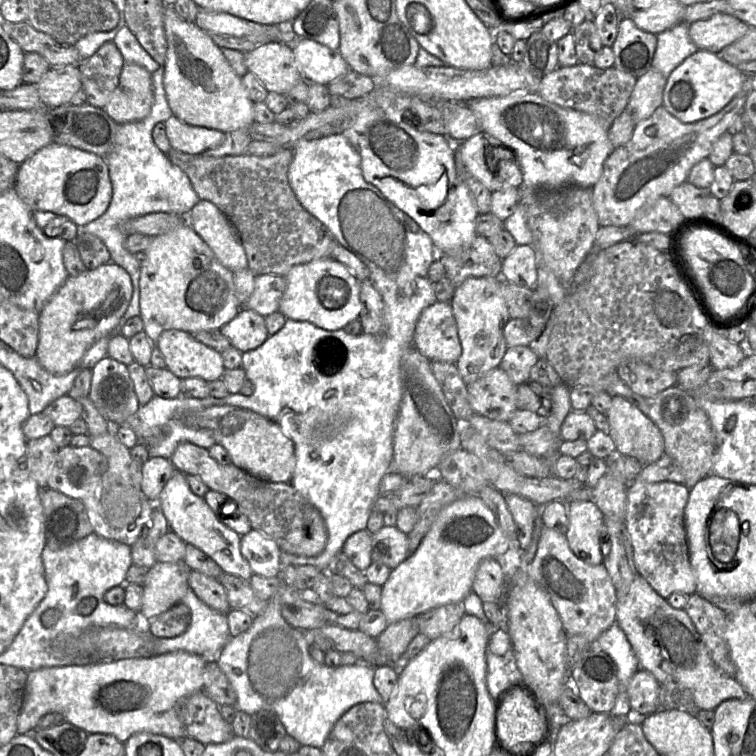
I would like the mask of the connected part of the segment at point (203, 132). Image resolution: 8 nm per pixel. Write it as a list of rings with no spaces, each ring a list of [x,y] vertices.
[[[171,116],[165,122],[166,134],[172,149],[191,155],[200,155],[218,147],[225,138],[219,130],[193,126]]]

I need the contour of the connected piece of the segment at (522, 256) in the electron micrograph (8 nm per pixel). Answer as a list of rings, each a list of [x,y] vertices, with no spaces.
[[[516,245],[502,261],[501,277],[520,287],[534,288],[538,282],[538,252],[532,245]]]

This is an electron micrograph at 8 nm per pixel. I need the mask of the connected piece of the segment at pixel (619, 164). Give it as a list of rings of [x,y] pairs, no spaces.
[[[742,91],[718,113],[693,123],[683,123],[670,114],[662,105],[653,114],[638,122],[628,142],[615,148],[605,160],[602,174],[592,187],[593,206],[600,226],[628,226],[638,212],[660,197],[669,197],[675,187],[687,181],[692,167],[707,158],[713,144],[725,133],[735,116],[744,108],[745,96]]]

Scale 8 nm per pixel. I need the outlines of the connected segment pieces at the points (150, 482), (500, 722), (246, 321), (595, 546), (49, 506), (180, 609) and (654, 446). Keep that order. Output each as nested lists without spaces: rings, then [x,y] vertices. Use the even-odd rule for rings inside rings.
[[[150,457],[141,465],[141,489],[145,497],[152,503],[157,503],[160,494],[175,473],[176,468],[171,459]]]
[[[515,688],[497,702],[495,722],[503,744],[515,752],[525,752],[543,735],[543,717],[524,691]]]
[[[243,308],[220,331],[242,353],[257,348],[269,336],[265,317],[248,308]]]
[[[574,501],[571,502],[567,505],[567,517],[568,517],[568,529],[566,532],[566,538],[568,541],[568,546],[572,553],[581,561],[590,564],[590,565],[600,565],[603,563],[604,556],[602,555],[601,551],[601,542],[603,541],[603,529],[604,529],[604,534],[605,534],[605,528],[604,528],[604,515],[602,512],[597,508],[597,506],[592,502],[592,501]]]
[[[47,488],[41,491],[41,502],[46,522],[46,544],[51,547],[71,545],[93,533],[81,501]]]
[[[178,602],[167,611],[145,621],[145,627],[154,637],[173,638],[183,634],[190,626],[191,612],[188,606]]]
[[[613,396],[606,416],[616,454],[635,458],[644,466],[664,454],[664,439],[658,427],[625,398]]]

